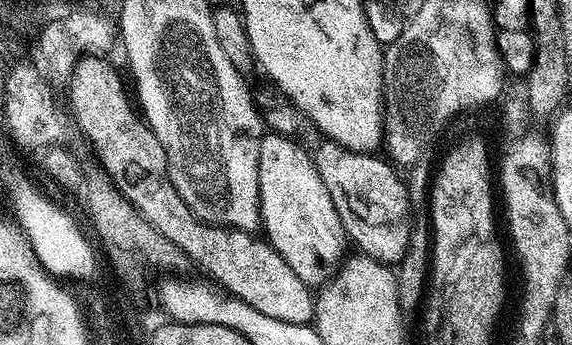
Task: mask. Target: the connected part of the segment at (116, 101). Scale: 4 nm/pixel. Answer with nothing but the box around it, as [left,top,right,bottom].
[68,63,315,327]

